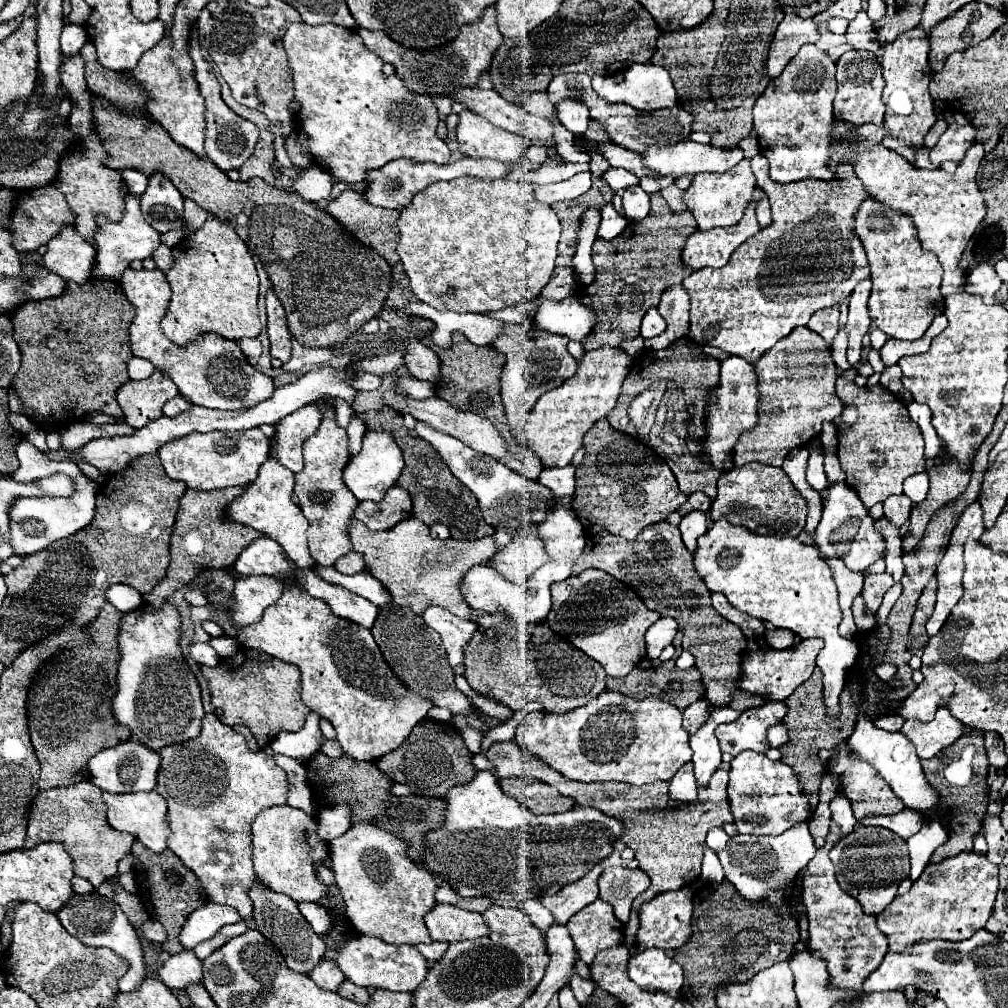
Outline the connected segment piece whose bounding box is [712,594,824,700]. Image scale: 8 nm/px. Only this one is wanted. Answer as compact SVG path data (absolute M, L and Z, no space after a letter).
M712 594L712 606L732 624L736 624L738 628L742 628L744 636L748 638L748 648L744 652L742 658L742 674L740 674L740 688L754 694L754 696L762 696L768 700L786 700L802 682L806 682L810 678L810 674L816 668L816 656L822 650L822 640L820 638L810 638L810 640L800 640L794 648L788 650L774 650L768 648L765 640L765 628L763 622L758 618L752 618L740 610L736 610L724 594Z

